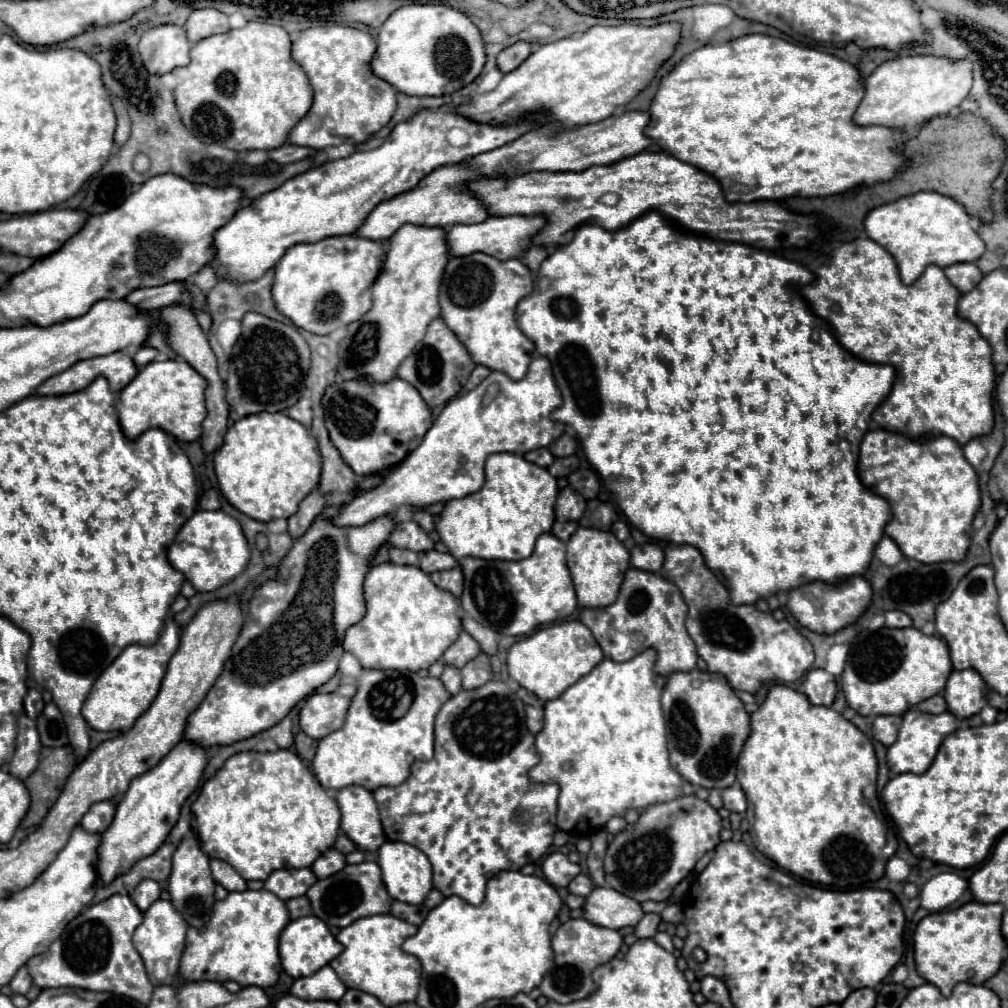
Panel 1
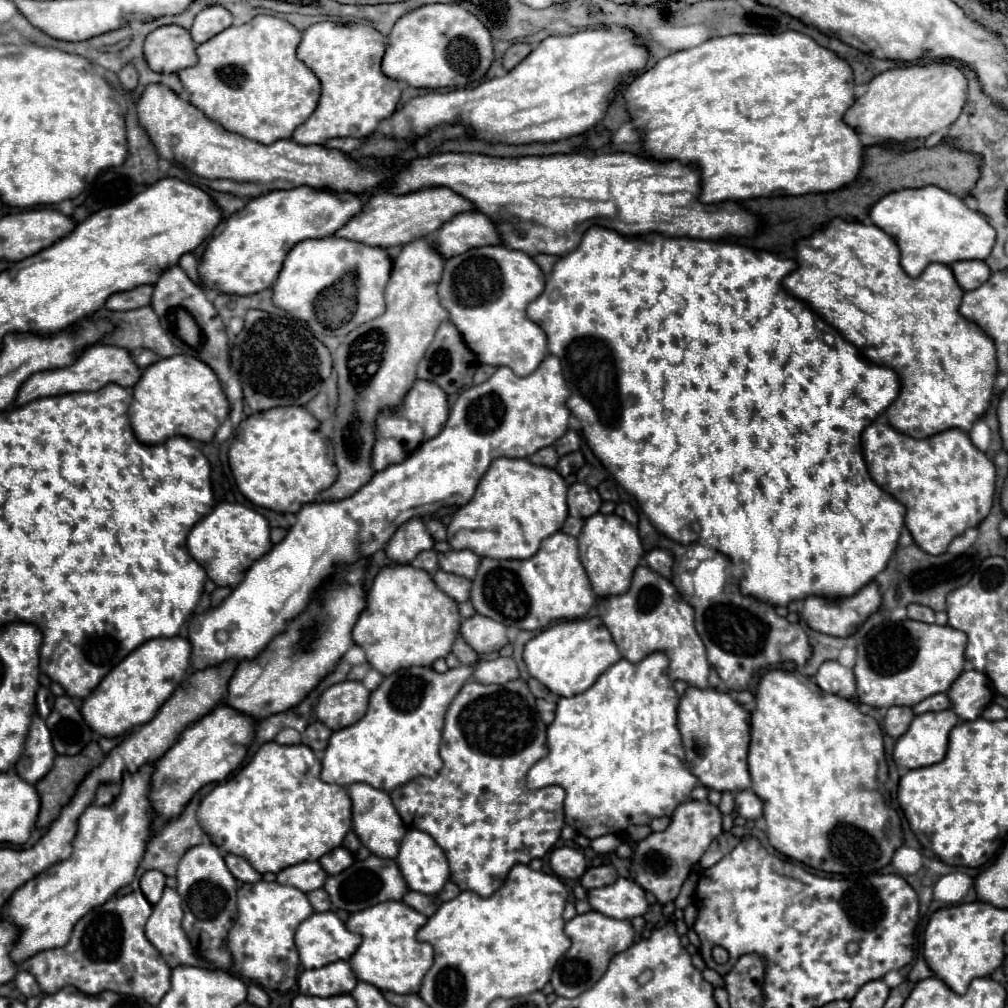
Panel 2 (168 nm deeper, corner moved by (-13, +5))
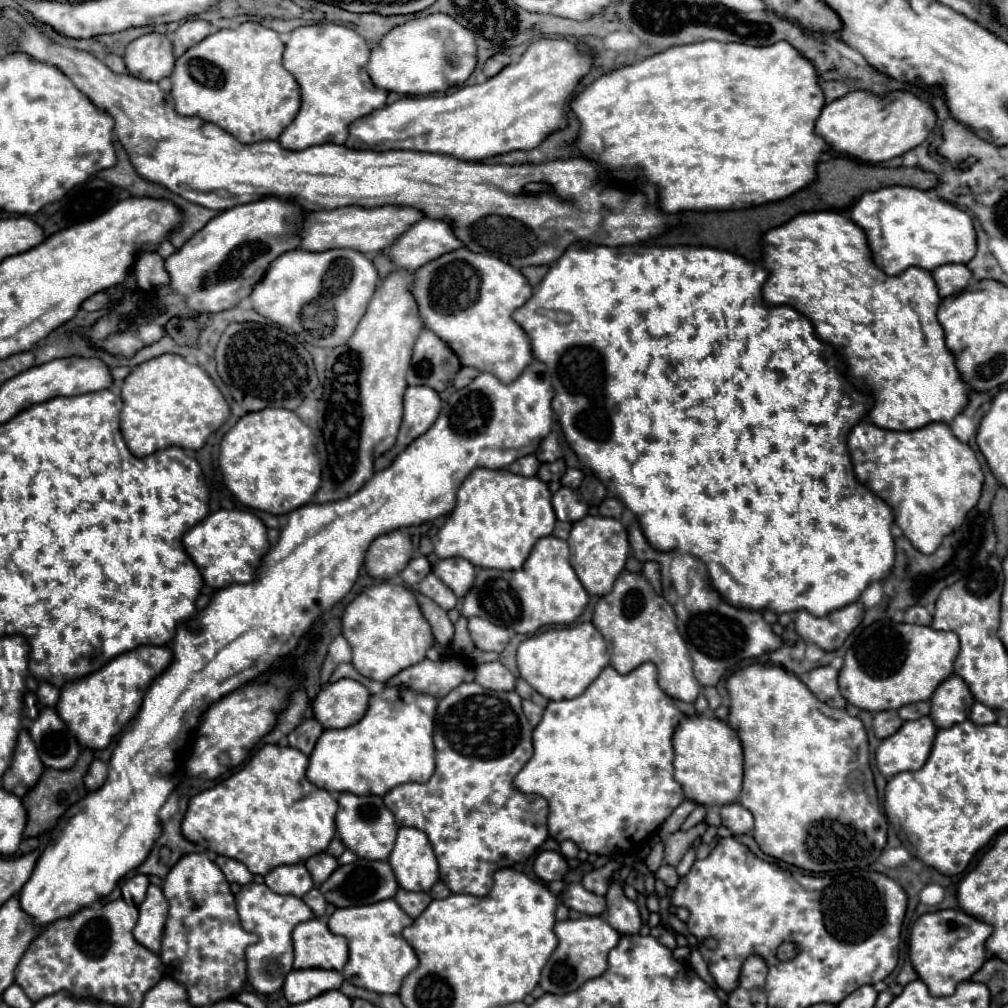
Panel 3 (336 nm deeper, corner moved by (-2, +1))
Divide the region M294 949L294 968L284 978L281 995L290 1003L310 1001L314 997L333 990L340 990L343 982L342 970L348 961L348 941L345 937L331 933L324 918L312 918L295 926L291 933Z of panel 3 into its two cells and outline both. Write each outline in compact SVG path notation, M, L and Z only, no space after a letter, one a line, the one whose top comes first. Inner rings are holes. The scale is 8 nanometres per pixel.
M312 918L291 933L295 969L334 969L342 972L348 961L348 941L331 933L324 918Z
M295 969L284 978L281 995L290 1003L310 1001L314 997L333 990L340 990L346 981L342 972L334 969Z

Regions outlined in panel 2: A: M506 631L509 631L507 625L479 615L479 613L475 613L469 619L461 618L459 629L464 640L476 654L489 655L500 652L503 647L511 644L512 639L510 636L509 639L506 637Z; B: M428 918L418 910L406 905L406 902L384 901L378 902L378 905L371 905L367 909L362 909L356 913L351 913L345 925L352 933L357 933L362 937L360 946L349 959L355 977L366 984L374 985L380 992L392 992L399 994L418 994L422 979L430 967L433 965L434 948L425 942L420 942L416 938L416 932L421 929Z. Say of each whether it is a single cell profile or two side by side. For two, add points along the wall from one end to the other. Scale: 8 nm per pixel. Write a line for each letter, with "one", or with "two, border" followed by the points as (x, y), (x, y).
A: one
B: one

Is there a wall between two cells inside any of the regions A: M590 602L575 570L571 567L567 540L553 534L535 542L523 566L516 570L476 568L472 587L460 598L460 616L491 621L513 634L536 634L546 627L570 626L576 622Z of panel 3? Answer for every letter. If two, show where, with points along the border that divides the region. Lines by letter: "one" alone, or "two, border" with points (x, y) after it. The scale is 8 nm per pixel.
A: one

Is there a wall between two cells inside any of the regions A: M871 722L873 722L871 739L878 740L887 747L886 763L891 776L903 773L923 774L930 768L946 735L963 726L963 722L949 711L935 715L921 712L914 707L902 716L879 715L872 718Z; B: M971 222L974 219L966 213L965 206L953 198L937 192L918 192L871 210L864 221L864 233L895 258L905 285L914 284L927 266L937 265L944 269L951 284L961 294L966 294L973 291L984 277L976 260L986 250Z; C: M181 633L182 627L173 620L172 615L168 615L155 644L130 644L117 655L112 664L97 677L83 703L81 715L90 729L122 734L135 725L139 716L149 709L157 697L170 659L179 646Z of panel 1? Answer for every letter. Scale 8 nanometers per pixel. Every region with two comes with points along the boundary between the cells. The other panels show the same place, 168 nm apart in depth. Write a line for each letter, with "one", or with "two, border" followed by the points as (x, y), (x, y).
A: two, border (902, 716), (896, 739), (887, 747)
B: two, border (975, 263), (972, 261), (960, 261), (946, 265), (943, 268)
C: one

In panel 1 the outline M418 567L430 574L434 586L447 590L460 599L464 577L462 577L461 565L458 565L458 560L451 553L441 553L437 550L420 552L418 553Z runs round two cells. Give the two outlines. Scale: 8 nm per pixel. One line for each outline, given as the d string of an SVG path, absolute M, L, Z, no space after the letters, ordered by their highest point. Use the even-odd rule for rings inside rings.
M437 550L418 553L418 567L427 574L453 569L454 566L458 566L458 560L451 553L441 553Z
M461 565L454 566L453 569L433 572L430 575L431 581L438 589L447 590L447 592L460 599L464 587L464 577L462 577Z

